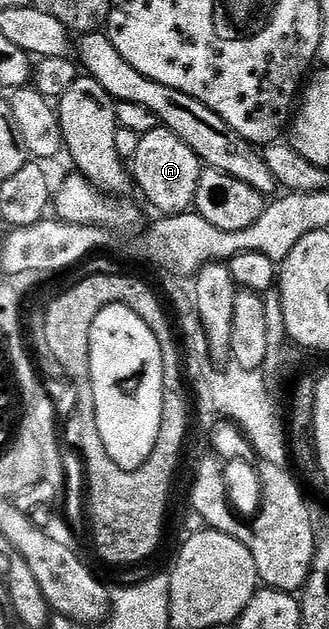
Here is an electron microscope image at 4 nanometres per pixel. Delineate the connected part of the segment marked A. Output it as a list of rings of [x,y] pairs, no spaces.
[[[157,126],[140,137],[138,150],[130,159],[130,175],[135,187],[138,192],[140,188],[150,207],[160,211],[161,217],[177,216],[195,205],[201,171],[202,161],[198,154],[194,154],[178,134],[163,126]]]

